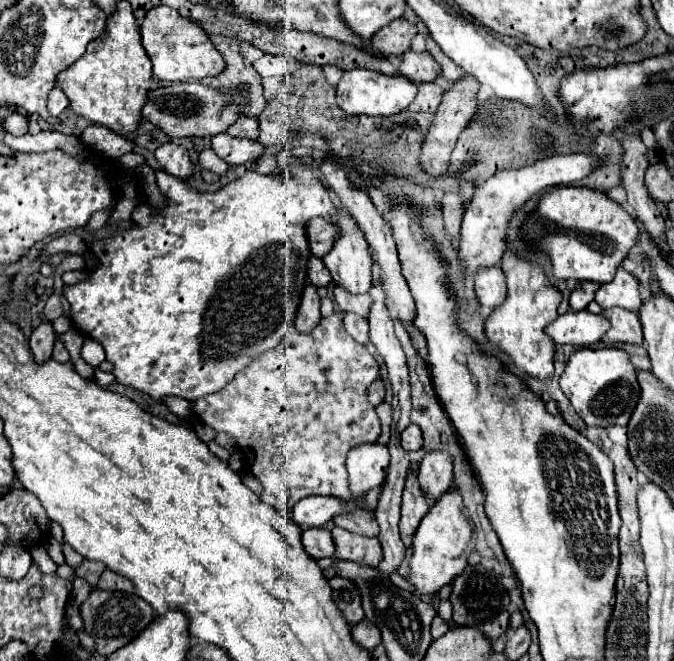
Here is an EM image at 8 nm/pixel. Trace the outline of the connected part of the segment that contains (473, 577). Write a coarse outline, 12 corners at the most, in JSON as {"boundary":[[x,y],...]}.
{"boundary":[[468,566],[452,582],[454,622],[496,640],[508,630],[500,578]]}

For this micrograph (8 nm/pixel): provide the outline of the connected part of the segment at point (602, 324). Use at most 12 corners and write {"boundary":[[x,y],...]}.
{"boundary":[[588,310],[558,316],[546,334],[554,344],[592,346],[610,328]]}

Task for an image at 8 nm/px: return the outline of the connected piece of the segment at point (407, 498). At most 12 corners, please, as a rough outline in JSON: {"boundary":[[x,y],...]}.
{"boundary":[[416,470],[402,494],[400,534],[406,546],[430,504],[420,496]]}

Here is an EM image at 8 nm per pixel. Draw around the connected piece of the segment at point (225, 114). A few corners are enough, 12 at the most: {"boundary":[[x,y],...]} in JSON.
{"boundary":[[200,82],[152,88],[142,118],[170,138],[216,136],[248,88]]}

